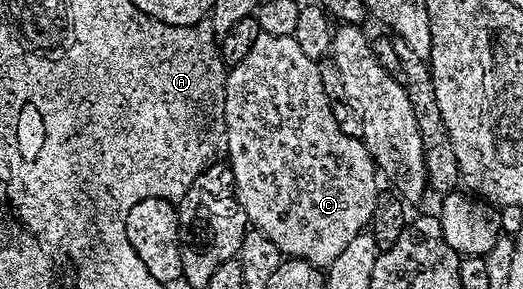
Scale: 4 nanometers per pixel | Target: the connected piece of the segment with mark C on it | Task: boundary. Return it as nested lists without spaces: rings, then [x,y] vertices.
[[[261,34],[259,40],[243,56],[243,60],[238,66],[232,67],[225,75],[225,141],[224,149],[229,149],[229,158],[227,165],[233,169],[233,184],[237,196],[237,203],[243,208],[243,212],[249,218],[249,226],[263,232],[269,240],[274,241],[275,248],[279,248],[282,255],[289,258],[302,258],[304,262],[309,262],[318,268],[327,268],[370,225],[372,213],[375,212],[376,198],[379,191],[377,178],[379,171],[369,154],[369,149],[365,147],[364,141],[359,138],[347,136],[339,128],[335,116],[329,107],[329,97],[323,92],[323,80],[319,76],[317,62],[308,58],[299,48],[297,41],[291,36],[271,36],[270,34]]]

